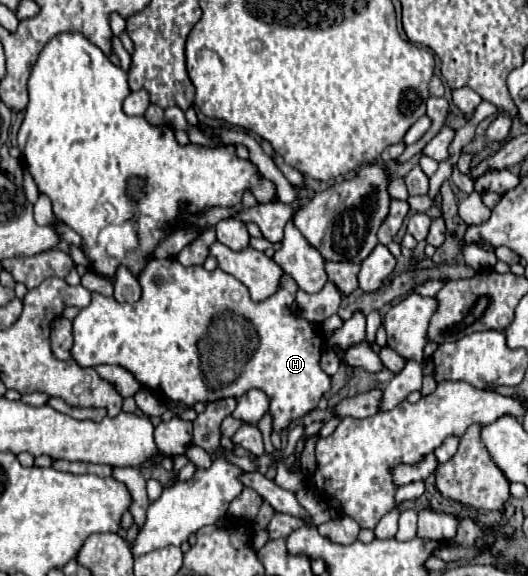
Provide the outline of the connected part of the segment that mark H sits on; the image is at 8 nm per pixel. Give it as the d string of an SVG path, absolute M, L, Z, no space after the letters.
M165 258L165 260L151 260L145 270L139 274L139 284L141 284L141 298L135 302L135 304L119 304L115 298L107 298L107 296L101 296L101 294L93 294L93 300L87 308L83 308L79 312L79 316L73 320L73 348L71 348L71 354L75 358L75 362L79 366L99 366L99 364L117 364L117 366L123 366L125 370L129 370L145 388L149 388L153 394L157 392L159 396L163 396L167 402L171 402L173 406L177 408L191 408L195 402L213 402L213 400L219 400L219 398L227 398L227 396L233 396L233 398L239 398L243 392L251 390L251 388L259 388L263 390L267 396L269 396L269 410L273 414L273 428L279 432L283 428L287 428L291 422L303 418L305 414L309 414L311 410L317 408L319 400L323 398L323 394L331 388L331 378L319 368L319 354L321 354L321 348L323 348L323 332L321 332L321 338L313 332L313 334L307 334L307 326L301 324L295 316L295 312L289 310L293 298L295 298L295 292L297 292L297 284L293 282L291 276L283 276L283 288L279 292L275 292L271 298L263 300L263 302L253 302L249 298L249 290L245 290L245 286L233 278L231 274L223 272L223 270L213 270L213 272L207 272L203 266L181 266L175 258Z

